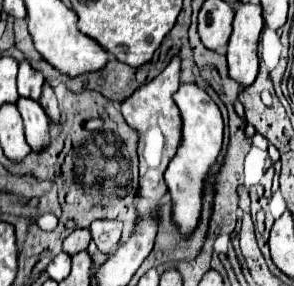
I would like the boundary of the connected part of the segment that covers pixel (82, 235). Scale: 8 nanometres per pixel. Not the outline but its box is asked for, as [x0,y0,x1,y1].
[63,230,91,256]

